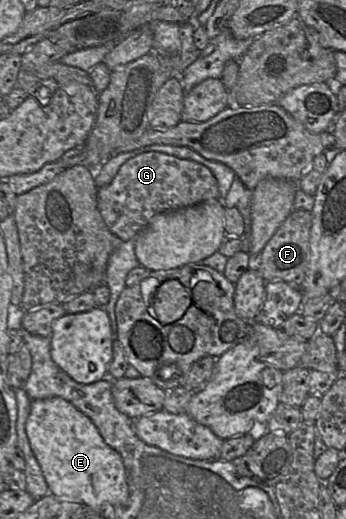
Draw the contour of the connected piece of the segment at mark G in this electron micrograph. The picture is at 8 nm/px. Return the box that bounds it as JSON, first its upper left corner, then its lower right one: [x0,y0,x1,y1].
[98,151,219,241]

